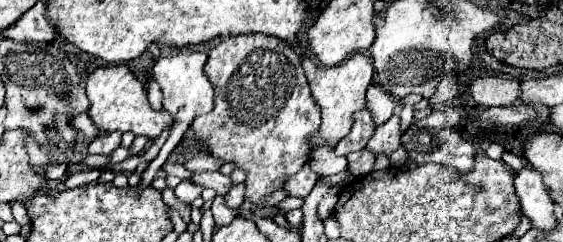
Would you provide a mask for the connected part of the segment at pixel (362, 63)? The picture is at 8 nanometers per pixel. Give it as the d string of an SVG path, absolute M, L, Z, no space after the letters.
M354 54L354 58L344 60L344 64L338 64L334 68L322 68L316 62L312 62L308 56L304 56L302 64L304 64L306 78L308 78L310 94L322 112L322 124L314 132L314 136L310 138L308 144L310 144L310 148L318 148L318 146L326 144L330 150L334 150L338 140L342 140L350 132L354 112L364 108L366 90L368 90L368 84L372 84L372 76L374 76L372 60L364 54Z

